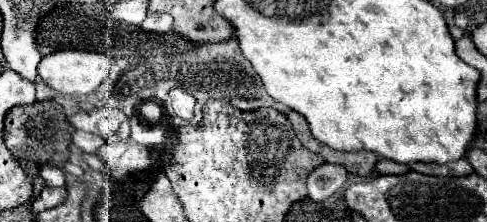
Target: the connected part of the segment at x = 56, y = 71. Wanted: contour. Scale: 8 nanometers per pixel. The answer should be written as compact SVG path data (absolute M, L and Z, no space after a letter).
M63 49L39 63L39 77L61 95L89 95L109 73L109 57L97 51Z

